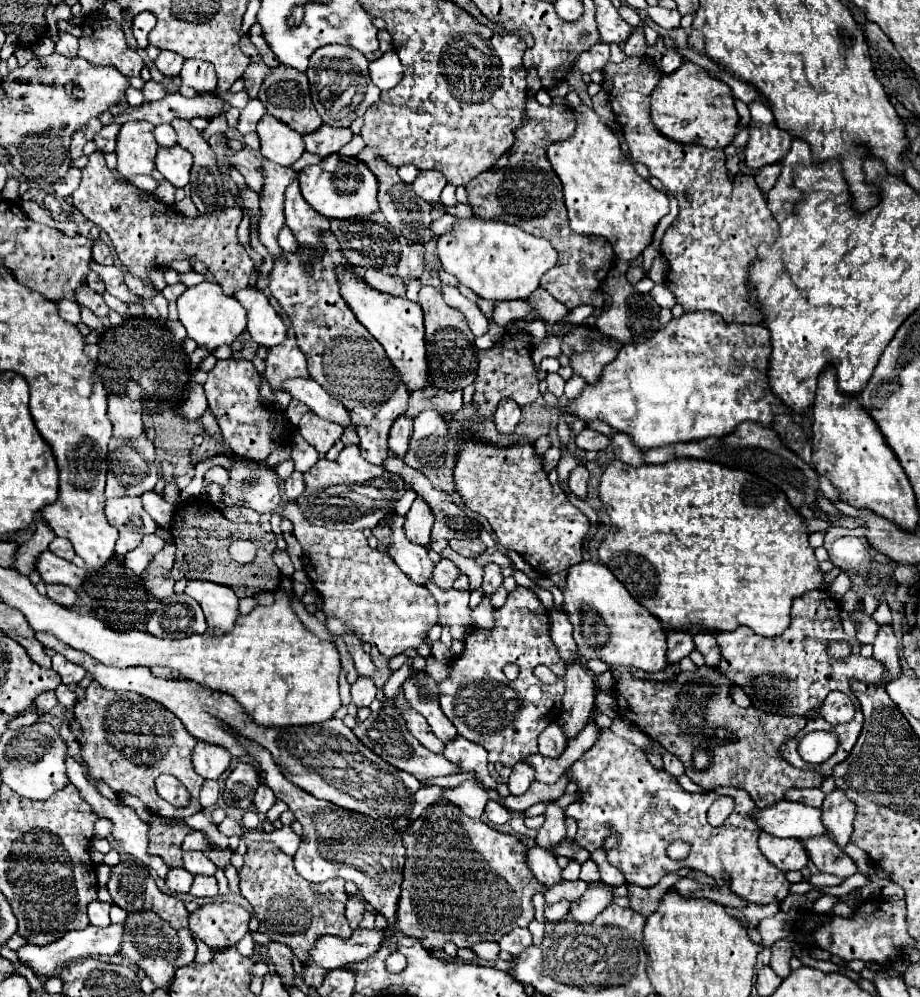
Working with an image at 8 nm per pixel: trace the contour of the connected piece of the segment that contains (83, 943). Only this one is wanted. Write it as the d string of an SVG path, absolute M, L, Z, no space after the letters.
M110 924L106 928L98 928L98 926L86 926L84 930L72 930L68 934L64 934L64 938L48 944L48 946L32 946L26 944L18 950L20 960L24 964L28 964L36 976L40 978L50 978L54 976L56 970L64 968L68 962L72 960L82 960L82 958L96 958L96 956L104 956L104 954L116 954L120 948L120 940L122 940L122 924Z

